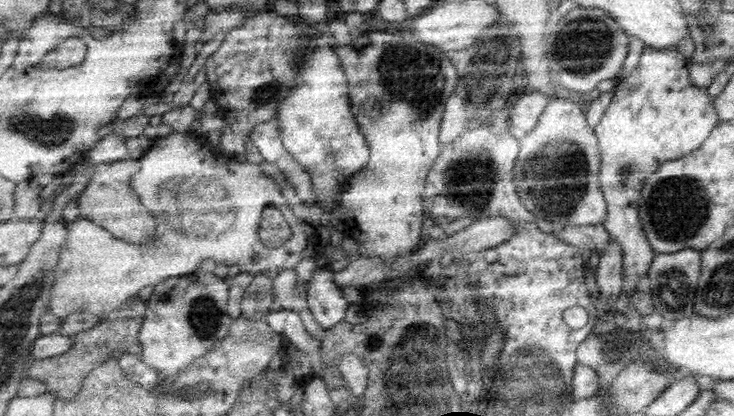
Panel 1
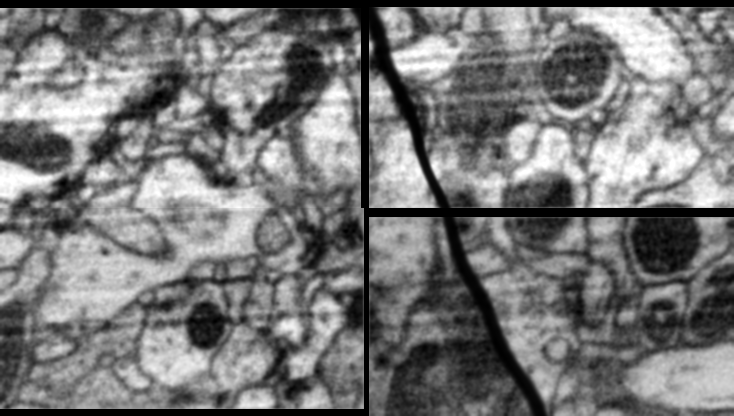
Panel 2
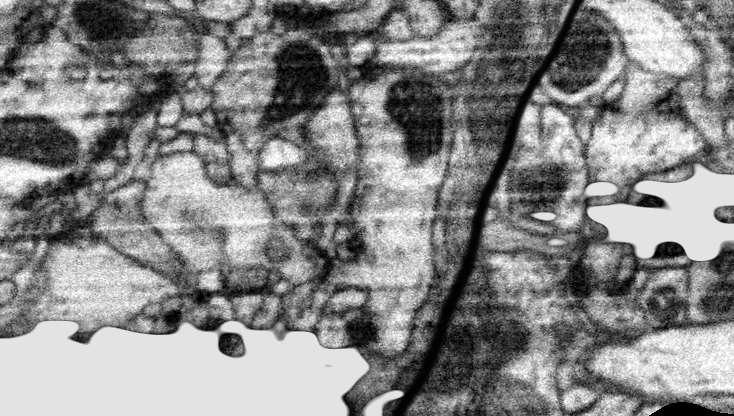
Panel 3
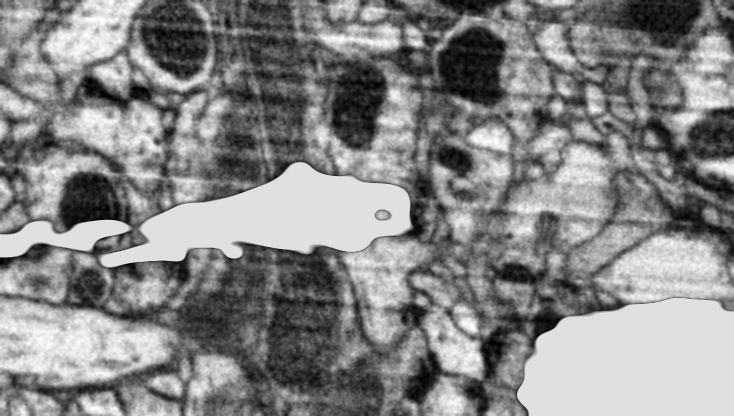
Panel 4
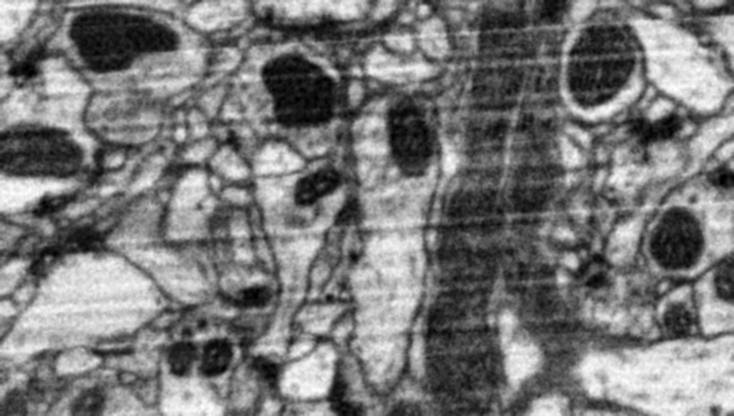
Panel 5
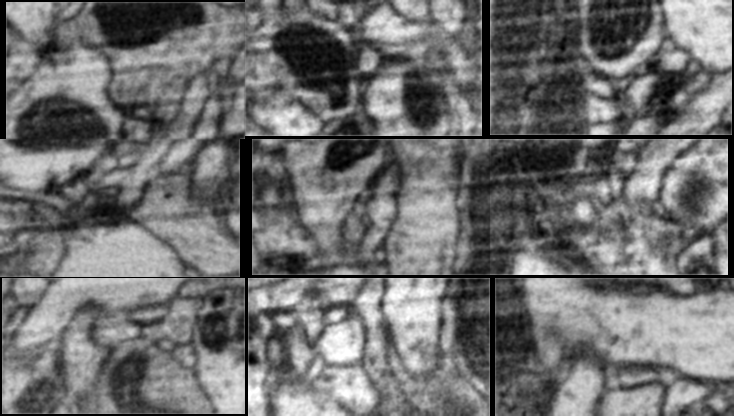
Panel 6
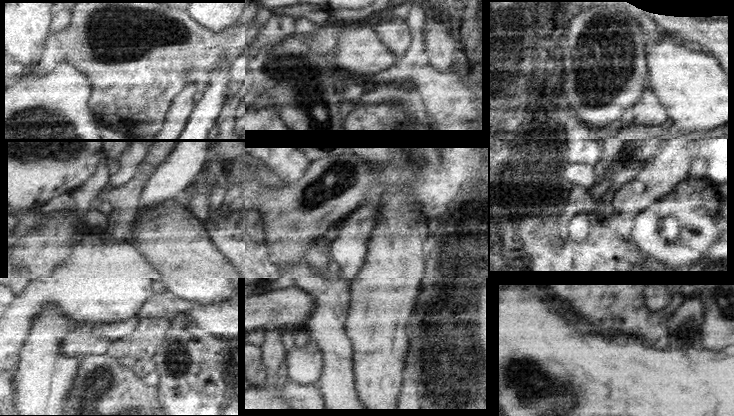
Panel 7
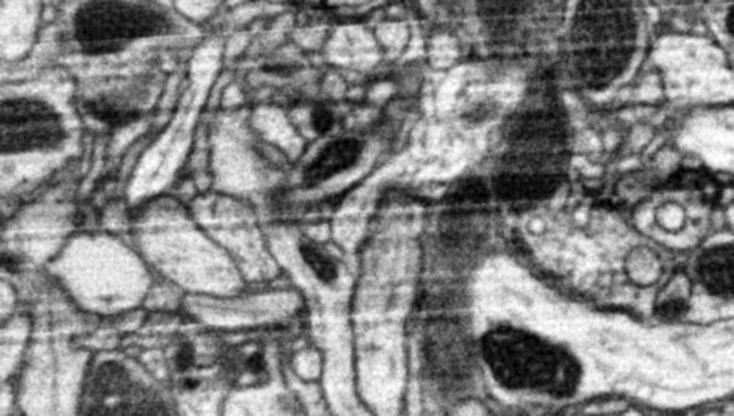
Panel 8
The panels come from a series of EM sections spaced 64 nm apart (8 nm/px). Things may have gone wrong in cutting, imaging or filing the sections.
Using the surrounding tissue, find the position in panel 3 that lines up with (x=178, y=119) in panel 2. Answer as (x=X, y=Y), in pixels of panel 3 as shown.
(x=180, y=117)

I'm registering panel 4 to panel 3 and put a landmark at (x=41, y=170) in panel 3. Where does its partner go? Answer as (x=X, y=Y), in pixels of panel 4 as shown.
(x=725, y=163)

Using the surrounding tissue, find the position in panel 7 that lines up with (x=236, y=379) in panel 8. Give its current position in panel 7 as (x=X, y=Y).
(x=232, y=386)

